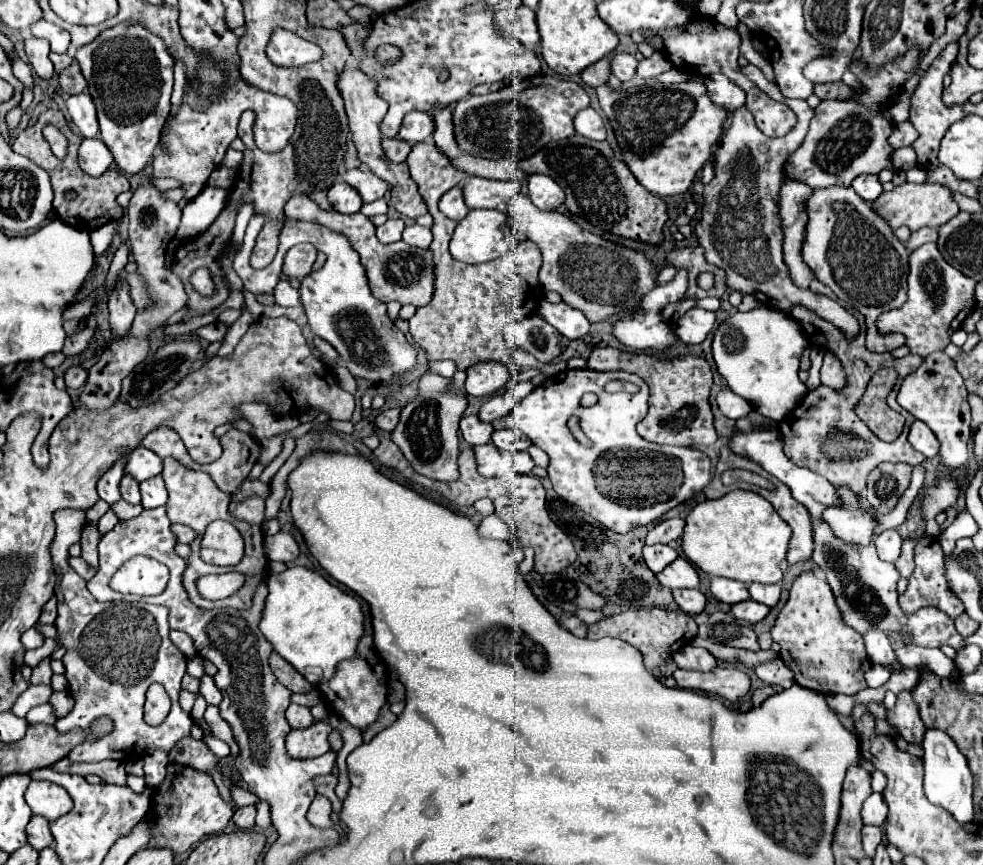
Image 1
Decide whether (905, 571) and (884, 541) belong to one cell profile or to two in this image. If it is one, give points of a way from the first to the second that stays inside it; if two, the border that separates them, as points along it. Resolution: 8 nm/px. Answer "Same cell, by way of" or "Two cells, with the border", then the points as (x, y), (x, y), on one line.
Two cells, with the border (893, 564), (901, 554), (904, 540)

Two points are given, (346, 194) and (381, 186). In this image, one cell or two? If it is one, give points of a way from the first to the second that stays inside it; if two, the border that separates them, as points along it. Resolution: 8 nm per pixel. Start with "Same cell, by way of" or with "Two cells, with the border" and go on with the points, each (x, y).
Two cells, with the border (340, 178), (344, 182), (347, 182), (349, 185), (351, 185), (351, 187), (354, 187), (357, 190), (357, 193), (361, 195), (364, 203)

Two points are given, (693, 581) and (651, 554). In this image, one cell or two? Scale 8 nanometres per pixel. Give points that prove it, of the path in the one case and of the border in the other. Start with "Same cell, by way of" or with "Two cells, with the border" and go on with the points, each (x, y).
Two cells, with the border (656, 574), (660, 573), (663, 569), (665, 569), (667, 565), (673, 563), (673, 561), (680, 554)

